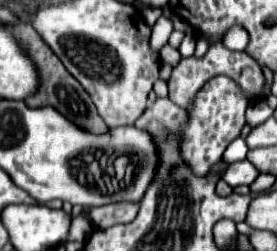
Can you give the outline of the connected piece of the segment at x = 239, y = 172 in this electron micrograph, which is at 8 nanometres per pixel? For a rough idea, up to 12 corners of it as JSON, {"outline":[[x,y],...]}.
{"outline":[[248,159],[224,173],[228,185],[252,185],[260,171]]}

